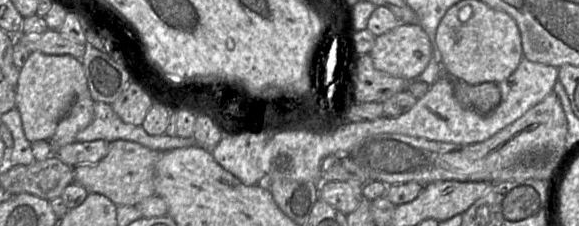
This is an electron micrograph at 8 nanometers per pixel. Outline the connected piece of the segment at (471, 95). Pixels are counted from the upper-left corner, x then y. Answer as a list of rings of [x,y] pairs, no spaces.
[[[453,79],[453,92],[463,107],[482,115],[490,113],[501,101],[500,88],[495,82],[471,85],[460,79]]]

